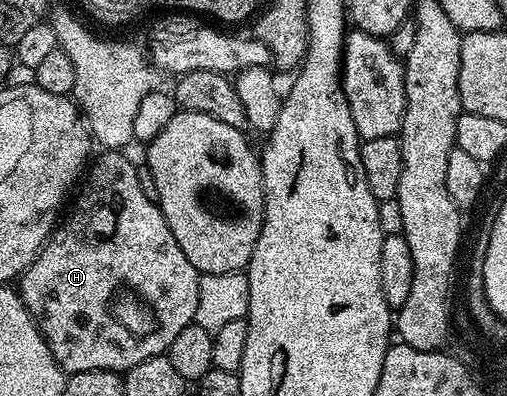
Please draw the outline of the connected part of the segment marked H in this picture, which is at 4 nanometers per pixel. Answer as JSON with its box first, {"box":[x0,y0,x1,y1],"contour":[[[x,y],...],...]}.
{"box":[18,151,201,375],"contour":[[[104,151],[101,154],[97,161],[95,158],[91,162],[90,168],[83,178],[82,188],[75,194],[75,197],[77,196],[76,206],[73,207],[72,214],[68,218],[65,216],[53,229],[52,234],[48,236],[48,241],[44,244],[43,249],[40,250],[40,254],[37,255],[36,262],[27,266],[21,272],[24,274],[20,277],[20,285],[18,284],[18,292],[22,303],[30,311],[36,328],[39,329],[40,334],[46,339],[54,359],[60,364],[60,368],[64,370],[65,374],[68,375],[94,371],[95,369],[108,369],[120,375],[130,367],[134,367],[146,359],[167,354],[170,343],[174,343],[176,336],[186,326],[195,322],[195,312],[199,307],[201,274],[196,272],[196,269],[190,263],[190,259],[186,259],[182,247],[178,247],[178,239],[174,239],[174,231],[170,231],[160,206],[156,204],[153,198],[146,195],[146,191],[142,191],[142,183],[138,183],[137,166],[132,166],[123,157],[125,155],[123,152]]]}

